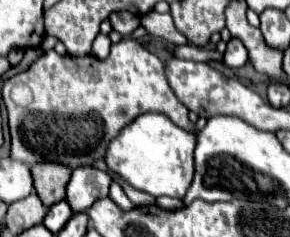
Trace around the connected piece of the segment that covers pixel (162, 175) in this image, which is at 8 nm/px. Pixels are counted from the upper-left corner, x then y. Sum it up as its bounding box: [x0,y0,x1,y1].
[106,113,194,199]

